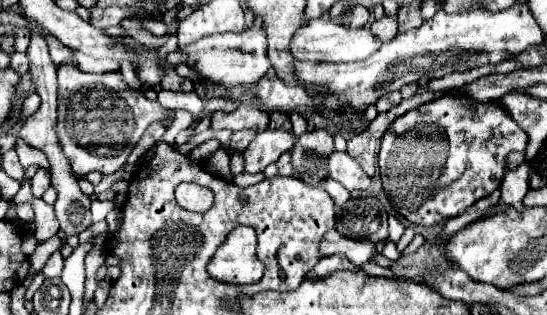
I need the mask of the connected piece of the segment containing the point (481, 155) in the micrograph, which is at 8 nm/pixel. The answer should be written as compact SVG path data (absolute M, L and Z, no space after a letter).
M444 92L438 100L430 100L396 118L382 136L380 174L384 192L388 194L396 212L422 226L438 224L444 218L462 214L476 200L494 192L506 172L510 152L524 152L528 134L512 120L498 100L472 102L472 98L456 92Z

